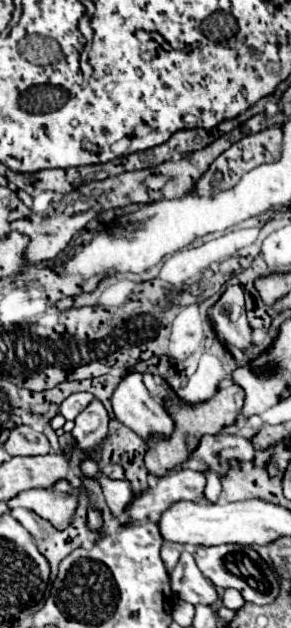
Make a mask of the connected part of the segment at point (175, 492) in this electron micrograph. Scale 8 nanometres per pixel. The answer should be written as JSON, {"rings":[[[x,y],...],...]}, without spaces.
{"rings":[[[186,468],[180,470],[180,472],[172,472],[172,474],[158,478],[158,484],[154,488],[148,486],[146,490],[142,490],[140,496],[136,496],[128,504],[128,522],[126,524],[142,524],[142,522],[146,522],[148,516],[160,516],[168,506],[172,506],[178,500],[198,500],[198,498],[202,498],[204,484],[206,484],[204,474],[194,472],[194,470],[186,470]]]}

